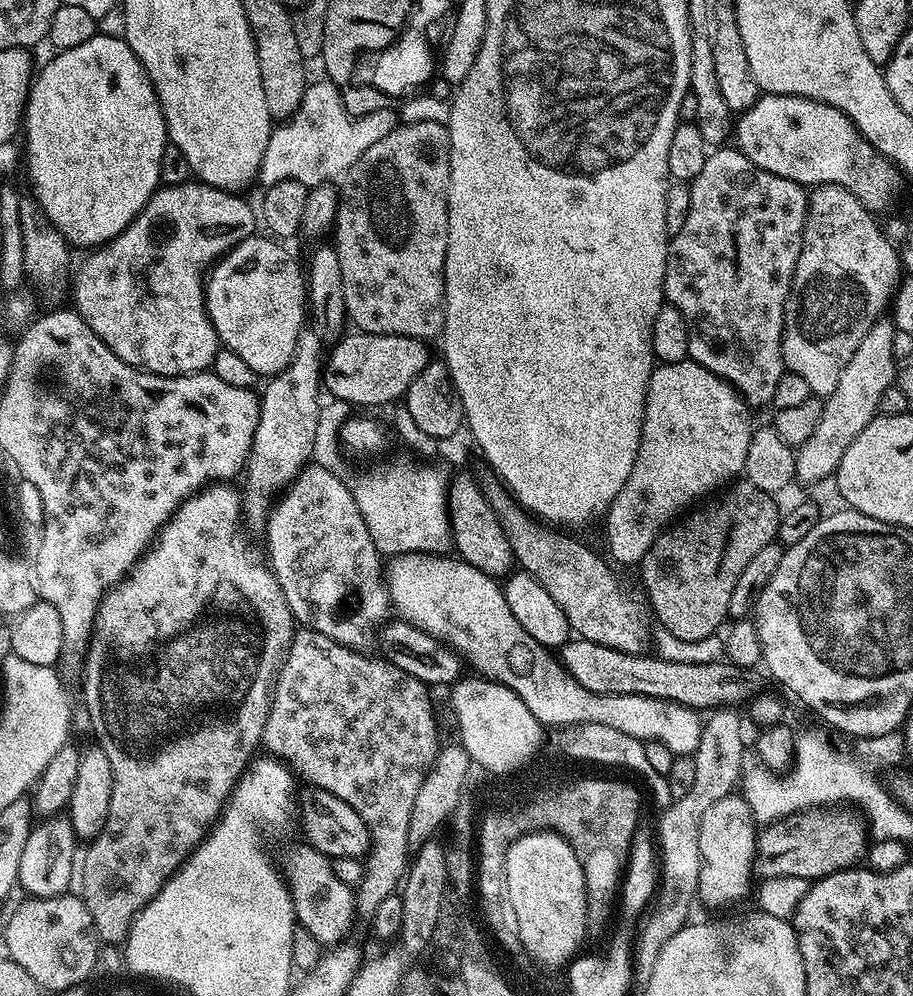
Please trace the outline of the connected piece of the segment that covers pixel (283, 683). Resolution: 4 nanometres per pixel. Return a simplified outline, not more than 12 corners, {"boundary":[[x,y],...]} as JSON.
{"boundary":[[297,631],[263,751],[358,810],[357,913],[401,887],[429,685]]}

